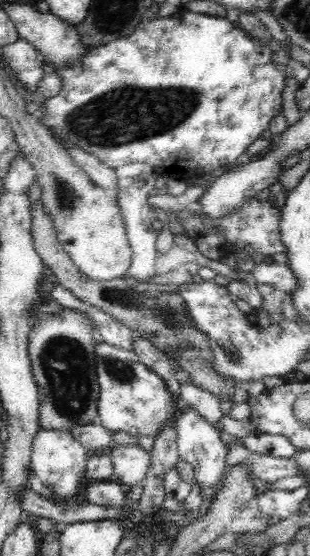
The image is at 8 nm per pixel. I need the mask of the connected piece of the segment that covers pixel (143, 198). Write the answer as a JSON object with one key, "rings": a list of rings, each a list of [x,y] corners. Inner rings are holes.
{"rings":[[[132,163],[116,169],[118,204],[124,217],[126,234],[132,249],[130,268],[127,269],[123,277],[133,278],[137,283],[147,282],[157,275],[155,272],[155,263],[158,251],[155,248],[155,242],[163,229],[160,227],[160,221],[157,220],[154,208],[147,203],[149,191],[154,188],[157,176],[153,171],[153,167],[147,163]]]}

